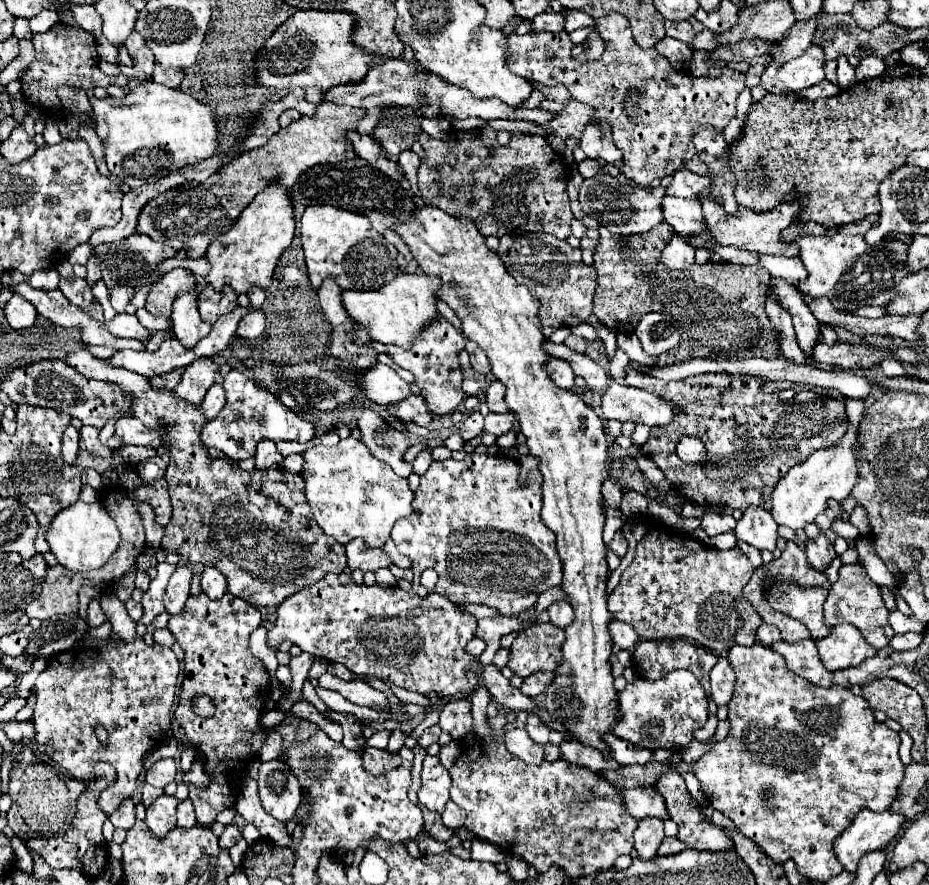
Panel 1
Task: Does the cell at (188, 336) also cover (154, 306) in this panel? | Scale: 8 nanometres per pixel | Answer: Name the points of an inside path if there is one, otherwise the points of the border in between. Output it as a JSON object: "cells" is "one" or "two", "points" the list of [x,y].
{"cells":"two","points":[[170,319],[172,315],[171,309],[177,295],[183,291],[190,291],[197,285]]}

